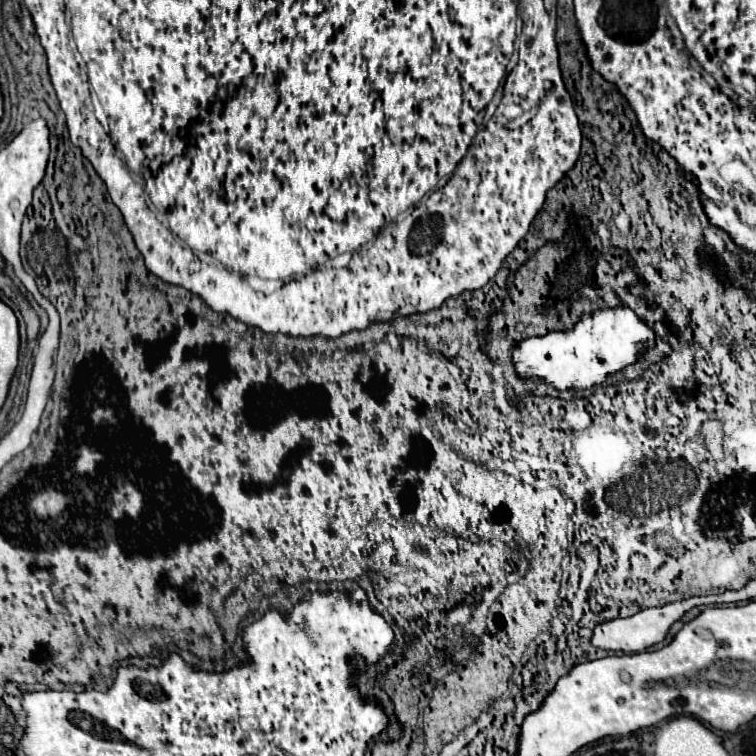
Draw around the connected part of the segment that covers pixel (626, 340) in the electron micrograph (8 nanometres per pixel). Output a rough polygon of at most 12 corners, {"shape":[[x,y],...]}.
{"shape":[[630,308],[514,348],[516,372],[590,388],[634,364],[654,332]]}

